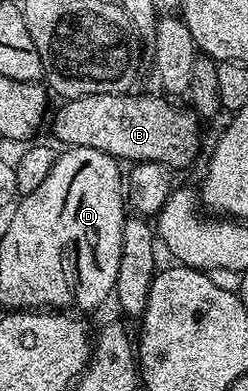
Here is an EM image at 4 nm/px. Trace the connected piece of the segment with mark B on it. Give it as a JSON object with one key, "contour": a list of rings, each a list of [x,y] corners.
{"contour":[[[134,92],[102,93],[101,95],[85,95],[73,97],[62,102],[63,106],[50,118],[51,129],[63,147],[93,147],[97,151],[107,153],[120,163],[136,161],[152,161],[161,163],[172,171],[183,169],[199,153],[200,118],[190,108],[182,109],[179,103],[172,103],[166,96],[150,97],[143,93],[134,97]]]}

